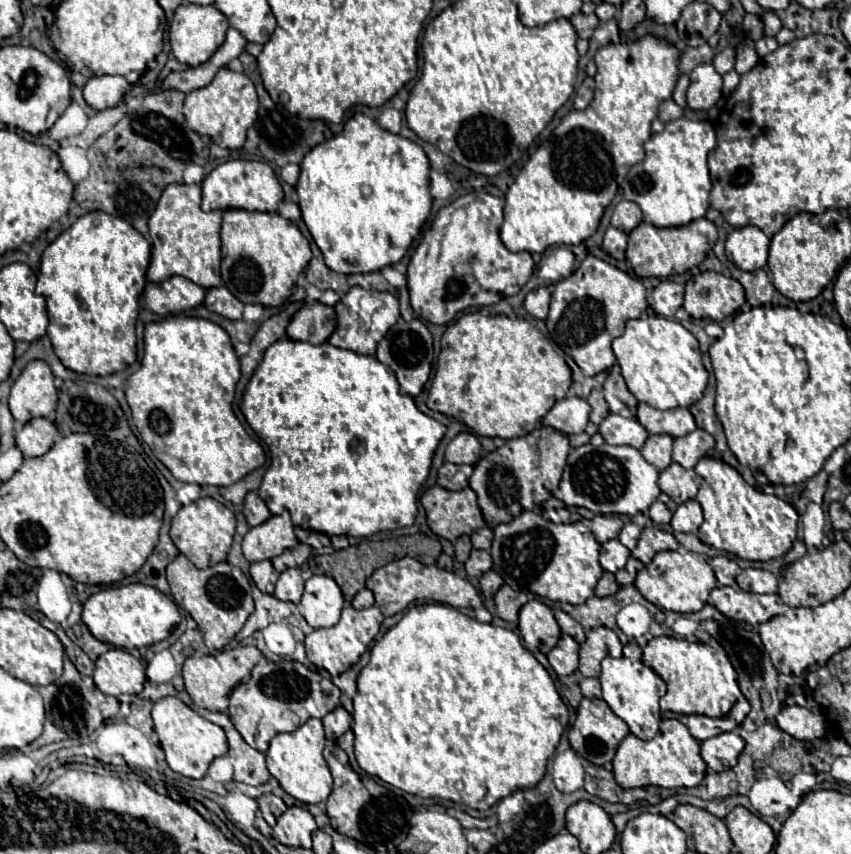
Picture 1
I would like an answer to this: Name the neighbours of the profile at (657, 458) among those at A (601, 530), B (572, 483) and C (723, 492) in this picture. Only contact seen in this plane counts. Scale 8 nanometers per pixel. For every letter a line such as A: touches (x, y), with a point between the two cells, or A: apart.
A: apart
B: touches (647, 461)
C: apart

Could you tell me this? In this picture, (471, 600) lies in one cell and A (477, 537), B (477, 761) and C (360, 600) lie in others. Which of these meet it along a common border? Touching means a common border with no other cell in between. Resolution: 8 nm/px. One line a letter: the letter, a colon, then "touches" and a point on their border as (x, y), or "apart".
A: apart
B: touches (436, 602)
C: touches (372, 593)

